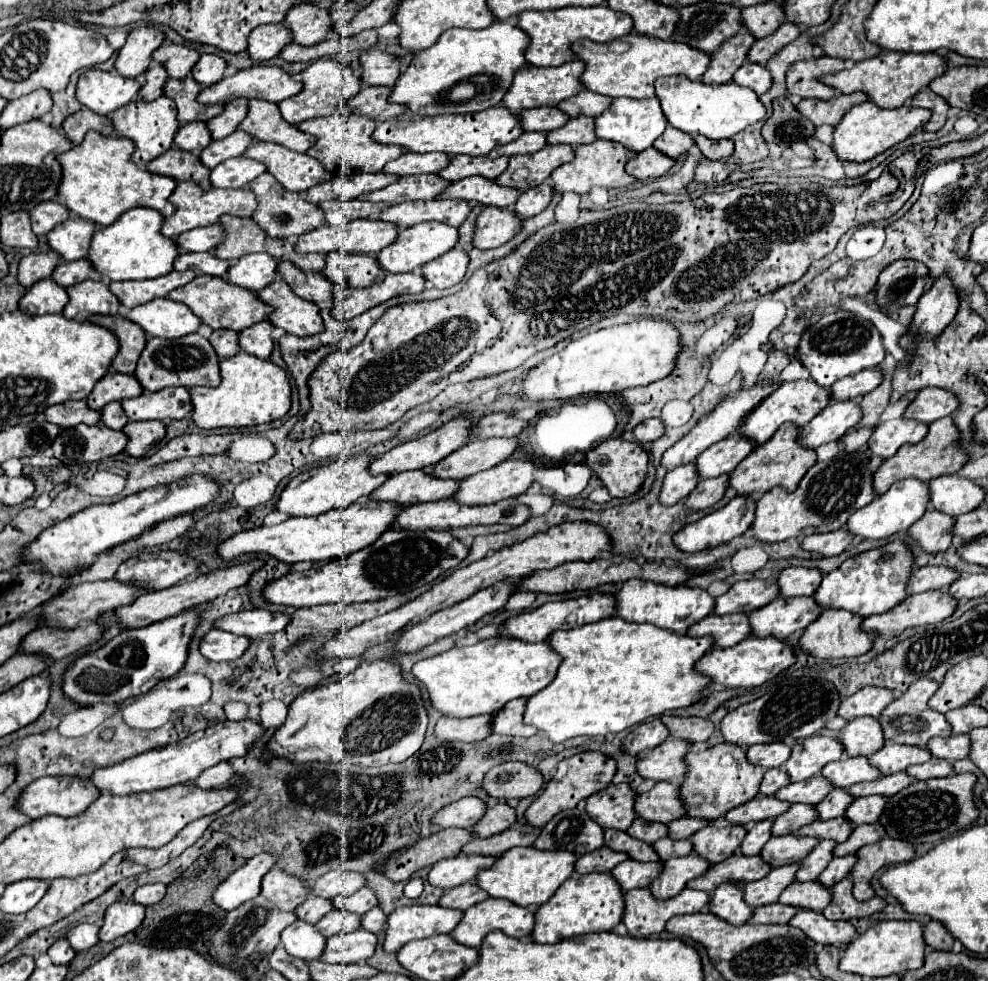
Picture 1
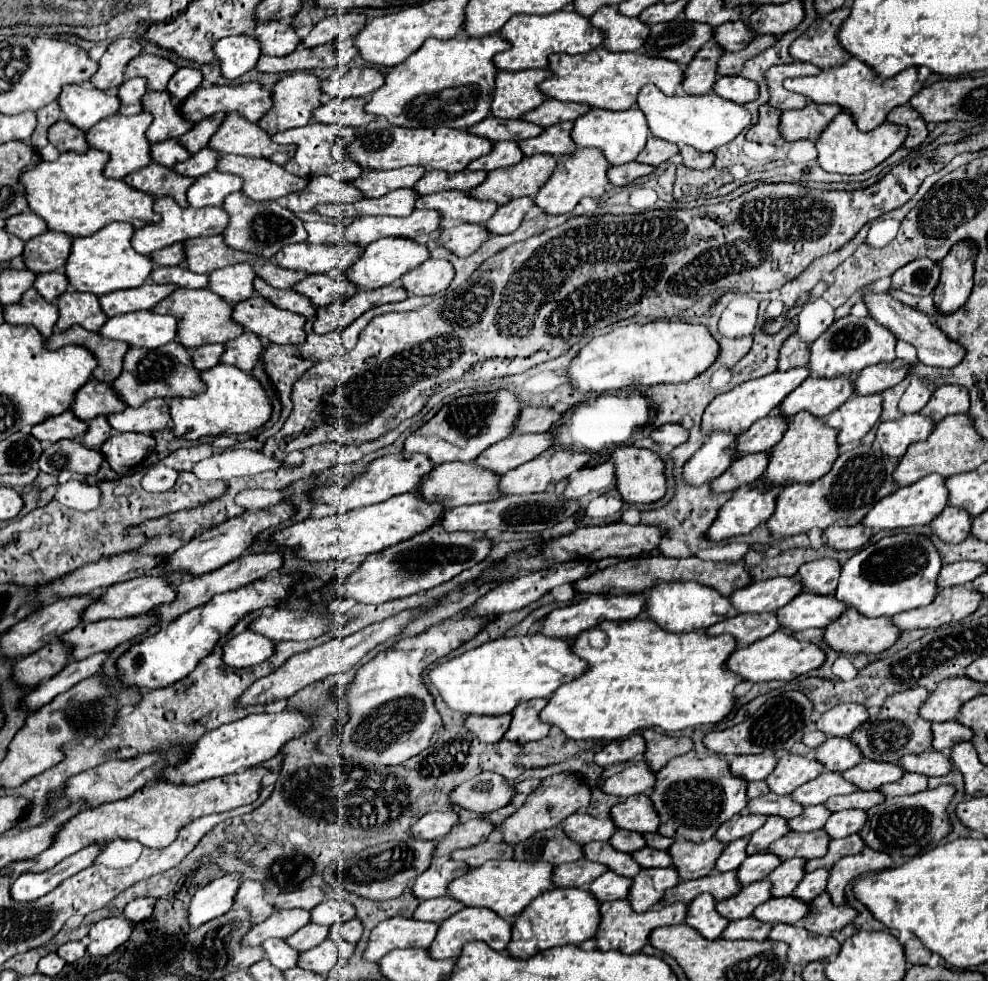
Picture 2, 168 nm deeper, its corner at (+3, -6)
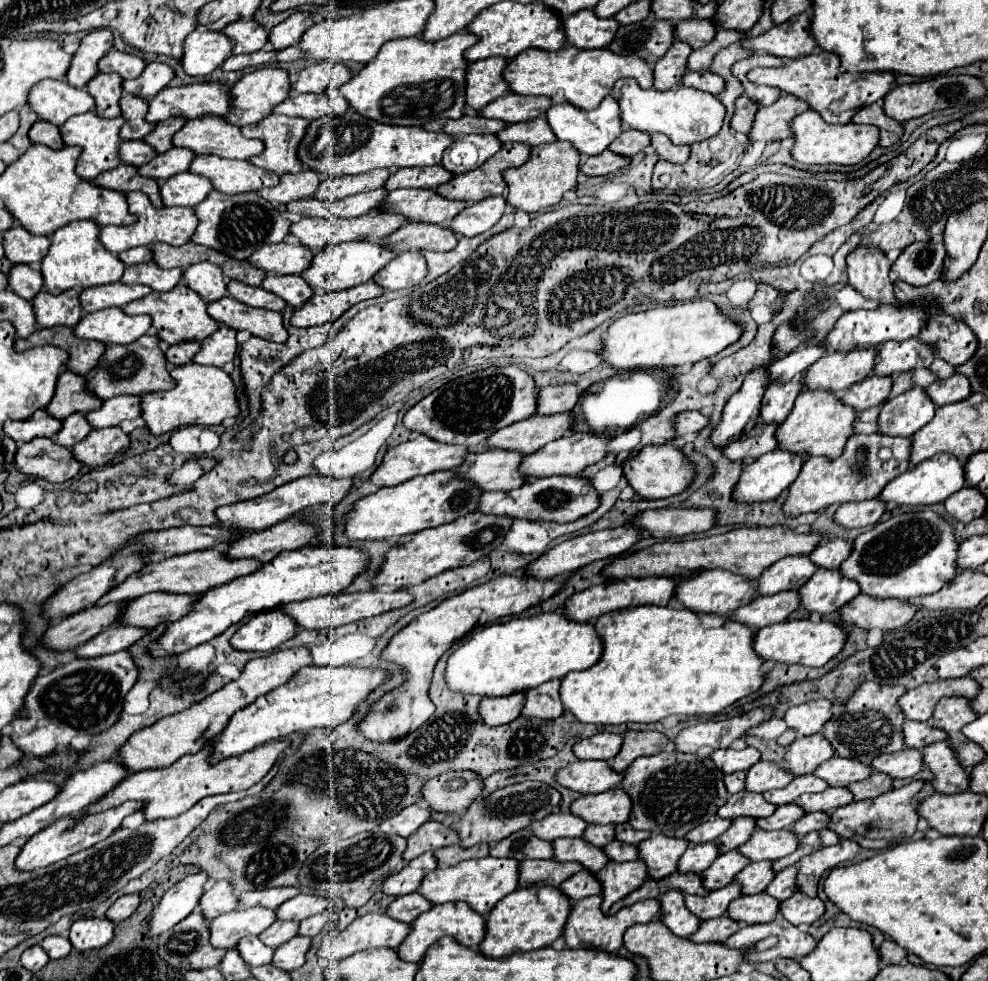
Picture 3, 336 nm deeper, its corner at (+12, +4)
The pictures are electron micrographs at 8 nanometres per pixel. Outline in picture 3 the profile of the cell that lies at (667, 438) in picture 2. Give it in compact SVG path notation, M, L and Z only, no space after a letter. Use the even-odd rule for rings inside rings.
M682 412L676 416L676 430L680 436L684 436L688 432L700 432L708 426L708 422L710 418L700 412Z

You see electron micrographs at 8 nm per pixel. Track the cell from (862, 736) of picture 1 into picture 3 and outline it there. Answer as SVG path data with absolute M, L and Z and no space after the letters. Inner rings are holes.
M812 734L804 738L796 738L784 756L784 768L792 776L812 774L818 764L830 760L834 756L832 746L826 742L822 734Z

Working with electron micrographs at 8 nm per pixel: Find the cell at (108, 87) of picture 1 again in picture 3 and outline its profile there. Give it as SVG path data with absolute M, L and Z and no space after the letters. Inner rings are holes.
M42 80L28 92L28 106L50 124L62 126L68 118L90 112L94 108L92 96L86 90L68 86L64 80Z

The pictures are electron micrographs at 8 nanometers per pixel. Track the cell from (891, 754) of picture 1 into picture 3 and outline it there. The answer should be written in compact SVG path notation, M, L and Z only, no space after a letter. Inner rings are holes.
M834 756L834 758L822 762L812 774L826 780L828 786L848 786L852 782L868 778L872 774L872 768L866 764L860 764L856 760Z

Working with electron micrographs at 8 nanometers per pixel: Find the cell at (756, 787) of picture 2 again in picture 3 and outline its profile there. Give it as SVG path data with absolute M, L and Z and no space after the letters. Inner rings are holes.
M732 772L732 774L726 774L726 776L724 776L726 790L728 790L730 794L736 794L736 792L744 790L744 778L746 778L744 772Z

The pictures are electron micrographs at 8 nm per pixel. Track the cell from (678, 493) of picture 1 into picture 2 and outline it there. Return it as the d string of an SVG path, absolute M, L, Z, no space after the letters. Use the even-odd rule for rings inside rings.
M713 434L707 442L685 462L683 478L691 486L701 486L715 480L733 462L733 434Z

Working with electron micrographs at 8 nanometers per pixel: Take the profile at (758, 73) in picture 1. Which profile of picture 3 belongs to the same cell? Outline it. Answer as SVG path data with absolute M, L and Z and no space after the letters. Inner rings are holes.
M686 72L682 78L682 86L696 88L710 94L720 94L724 90L724 80L712 72Z

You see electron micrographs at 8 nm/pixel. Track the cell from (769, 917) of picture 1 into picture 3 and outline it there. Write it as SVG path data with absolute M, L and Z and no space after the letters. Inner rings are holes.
M720 916L720 918L712 918L712 920L700 922L698 930L694 934L690 934L688 940L696 942L696 944L704 944L704 942L726 942L726 938L732 936L738 928L740 928L738 922L734 922L728 916Z

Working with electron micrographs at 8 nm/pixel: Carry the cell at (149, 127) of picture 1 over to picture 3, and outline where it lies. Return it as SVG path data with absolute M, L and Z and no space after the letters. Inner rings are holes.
M86 112L86 114L80 114L80 116L74 116L70 118L66 124L60 126L60 134L62 134L62 140L66 146L80 146L82 152L80 152L80 158L78 158L78 164L76 164L76 174L84 180L94 180L98 174L106 172L106 170L112 170L120 164L120 158L118 158L118 144L120 144L120 128L124 124L124 118L118 116L118 118L100 118L96 116L94 112Z

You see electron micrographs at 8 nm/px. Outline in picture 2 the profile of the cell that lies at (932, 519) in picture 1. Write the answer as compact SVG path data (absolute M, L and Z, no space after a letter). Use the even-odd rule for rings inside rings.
M947 506L931 524L931 534L937 536L941 542L959 544L969 536L969 514L961 508Z

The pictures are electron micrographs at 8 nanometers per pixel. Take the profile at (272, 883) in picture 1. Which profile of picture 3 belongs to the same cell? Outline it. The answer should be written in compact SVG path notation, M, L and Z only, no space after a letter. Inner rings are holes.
M220 880L216 882L210 890L206 890L198 902L204 918L212 920L216 918L218 914L226 914L234 908L238 908L238 900L236 900L236 894L230 886L230 882L226 880Z

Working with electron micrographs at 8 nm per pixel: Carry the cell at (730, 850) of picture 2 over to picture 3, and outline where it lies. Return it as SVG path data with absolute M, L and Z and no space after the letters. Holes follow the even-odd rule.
M714 842L700 844L700 846L688 846L688 850L682 854L676 870L702 874L716 858L718 858L718 850L716 850Z

